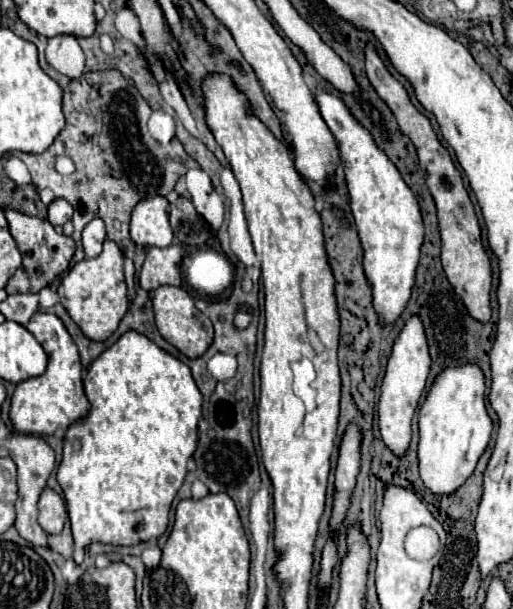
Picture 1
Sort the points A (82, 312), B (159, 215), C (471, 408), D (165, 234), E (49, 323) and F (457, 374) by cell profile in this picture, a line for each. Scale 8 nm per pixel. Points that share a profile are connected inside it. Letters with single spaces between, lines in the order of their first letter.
A
B D
C F
E

